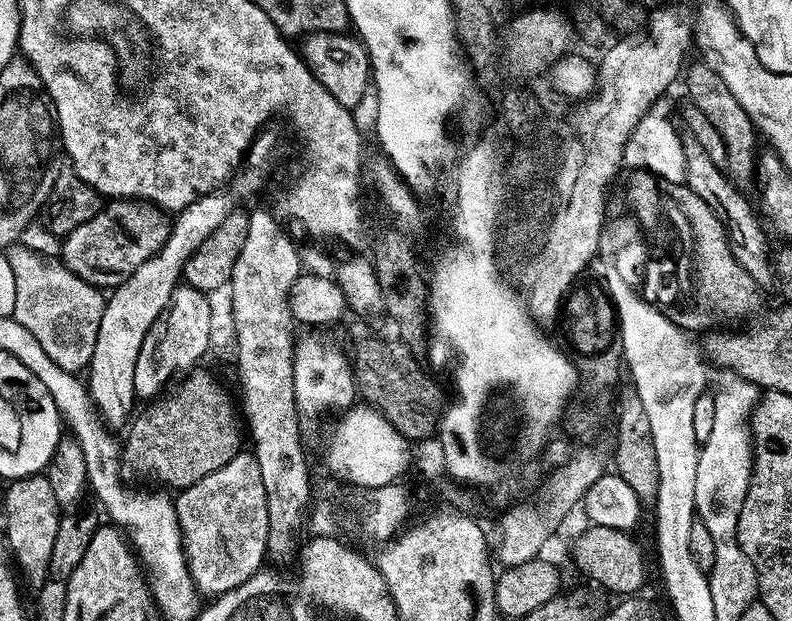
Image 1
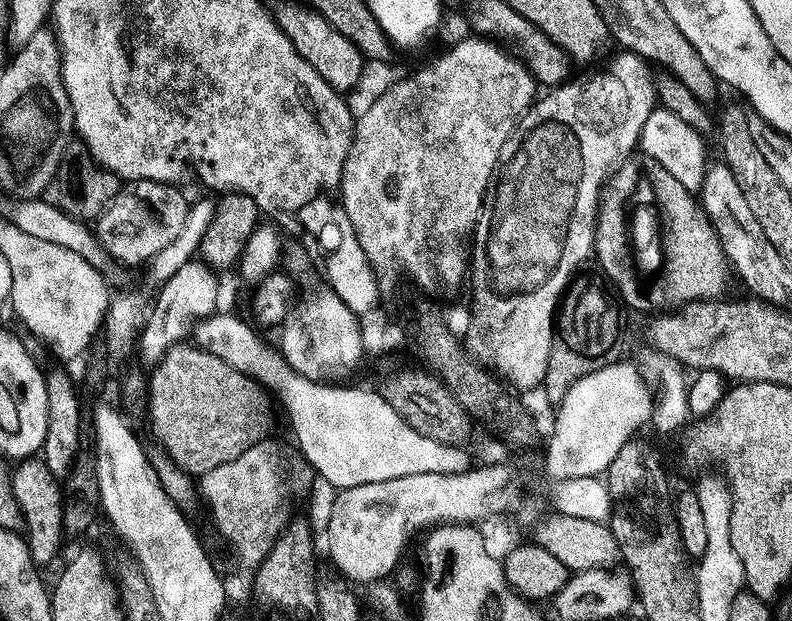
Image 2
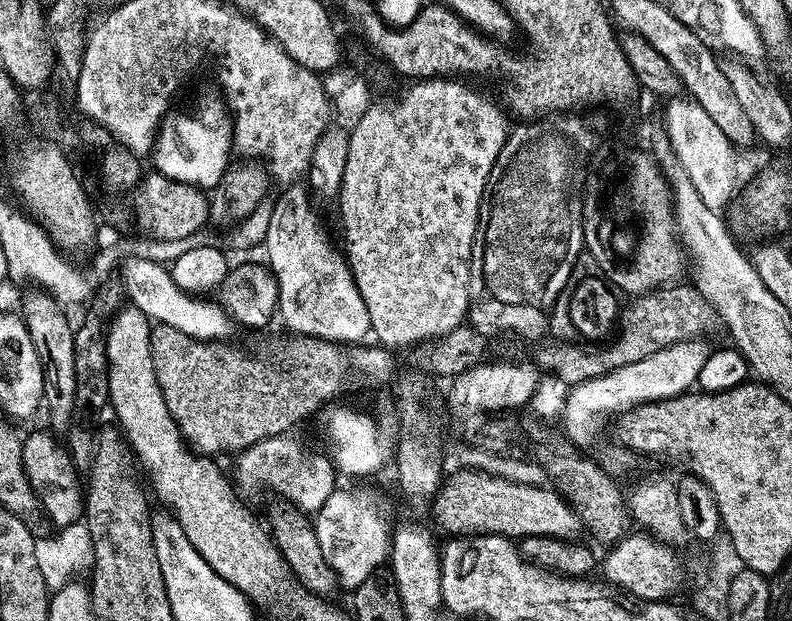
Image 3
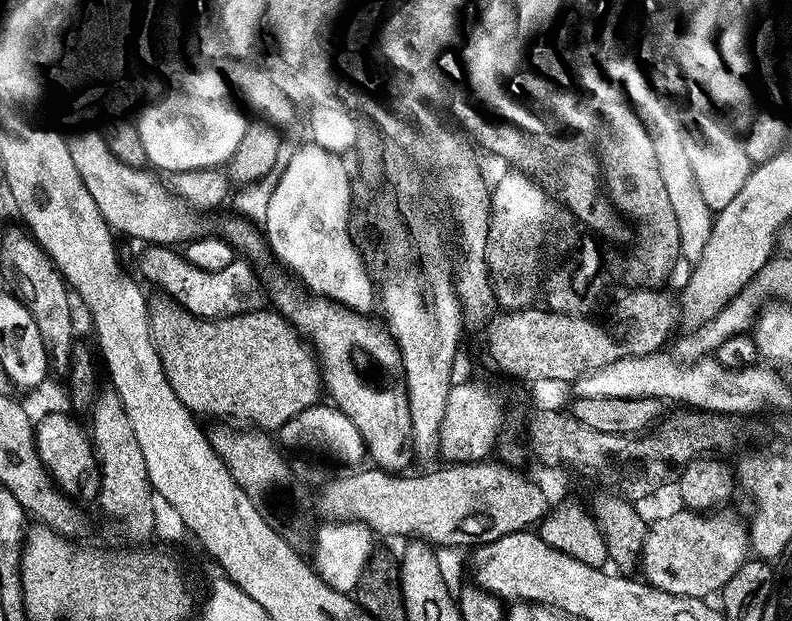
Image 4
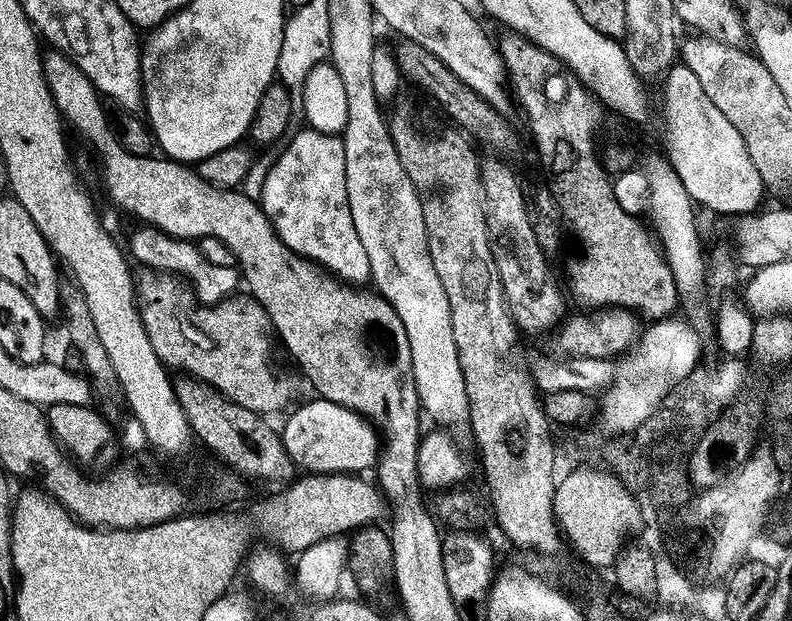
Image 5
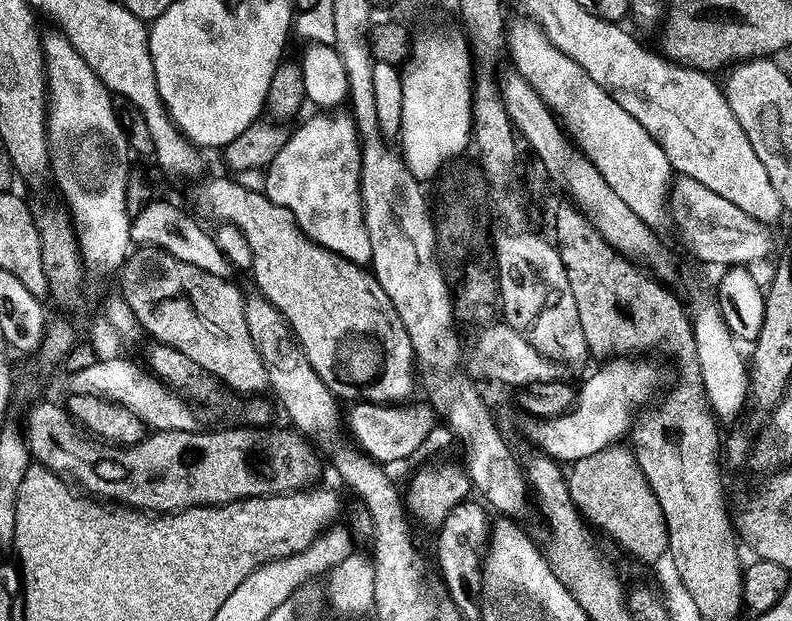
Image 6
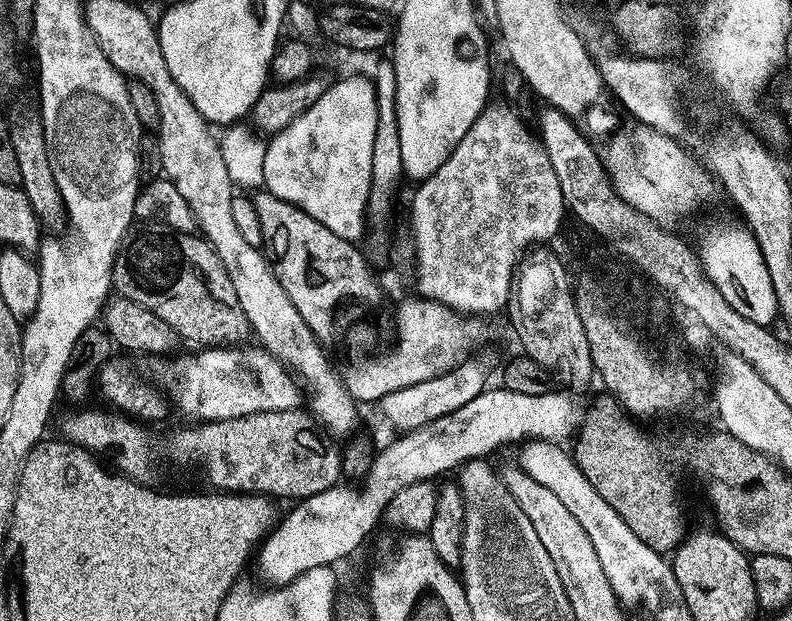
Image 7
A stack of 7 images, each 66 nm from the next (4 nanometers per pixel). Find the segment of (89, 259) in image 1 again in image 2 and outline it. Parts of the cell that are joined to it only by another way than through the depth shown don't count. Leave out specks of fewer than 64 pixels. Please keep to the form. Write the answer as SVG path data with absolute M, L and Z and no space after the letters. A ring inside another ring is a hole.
M153 180L125 183L108 208L94 220L95 236L109 257L124 264L147 265L158 253L166 250L166 246L178 238L190 207L190 200L180 191L175 184Z

